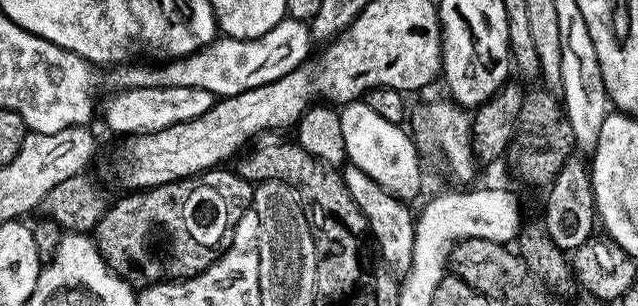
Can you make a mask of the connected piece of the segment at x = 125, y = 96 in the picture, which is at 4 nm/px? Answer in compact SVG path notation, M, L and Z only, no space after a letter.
M146 86L116 90L104 108L104 124L112 132L121 132L121 137L154 134L175 124L202 118L210 110L214 97L210 90L198 86Z

